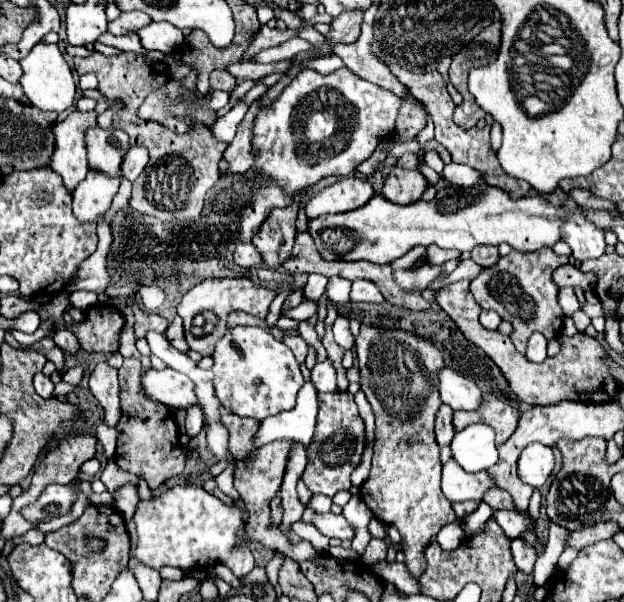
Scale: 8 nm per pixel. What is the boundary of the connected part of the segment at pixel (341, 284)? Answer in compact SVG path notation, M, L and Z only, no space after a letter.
M329 277L325 293L335 303L347 303L349 301L349 289L351 289L351 281L347 281L343 277Z

